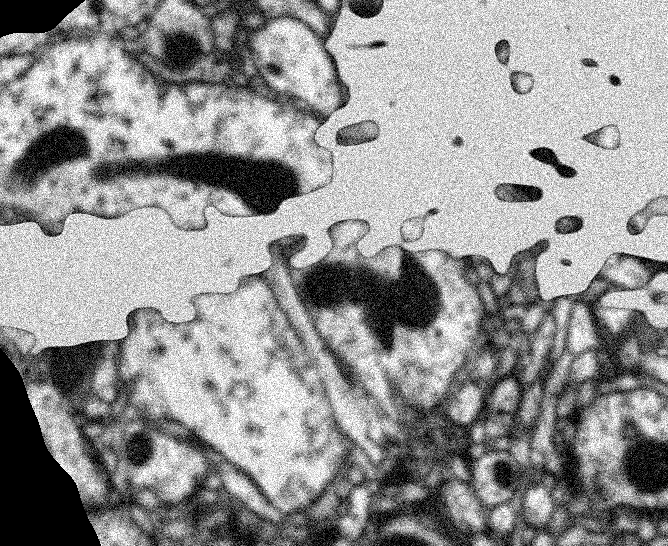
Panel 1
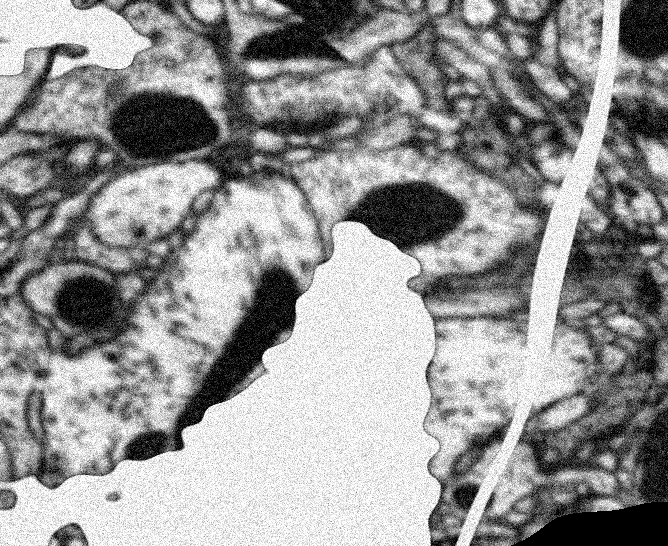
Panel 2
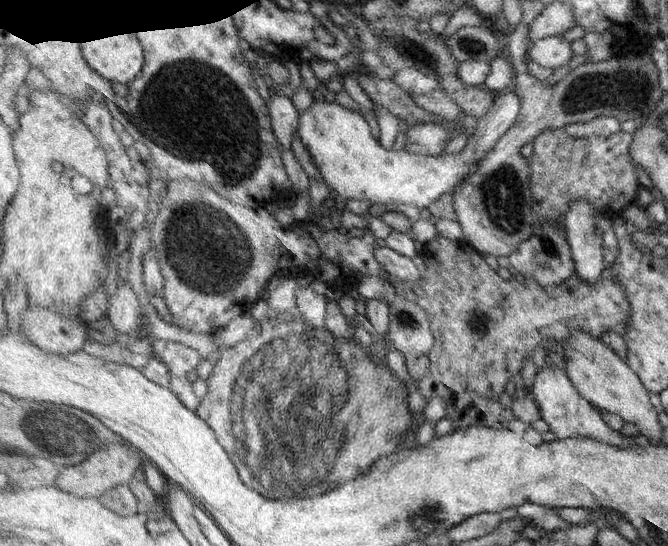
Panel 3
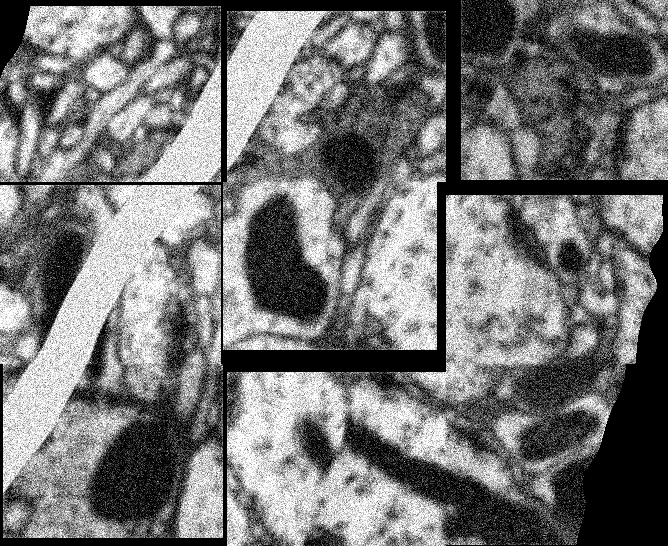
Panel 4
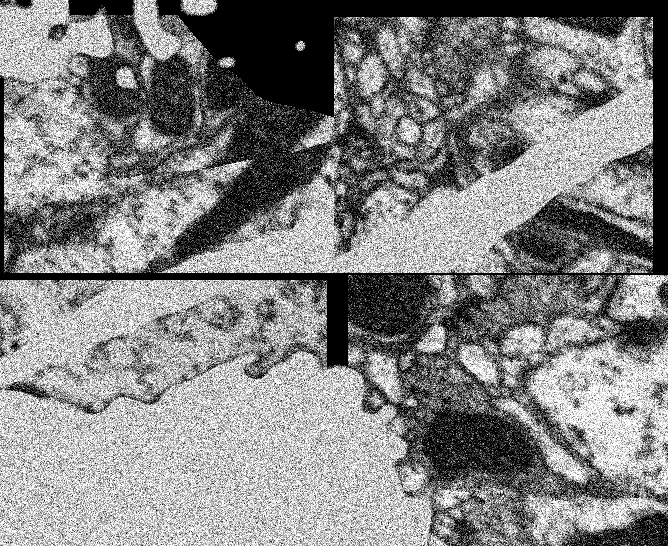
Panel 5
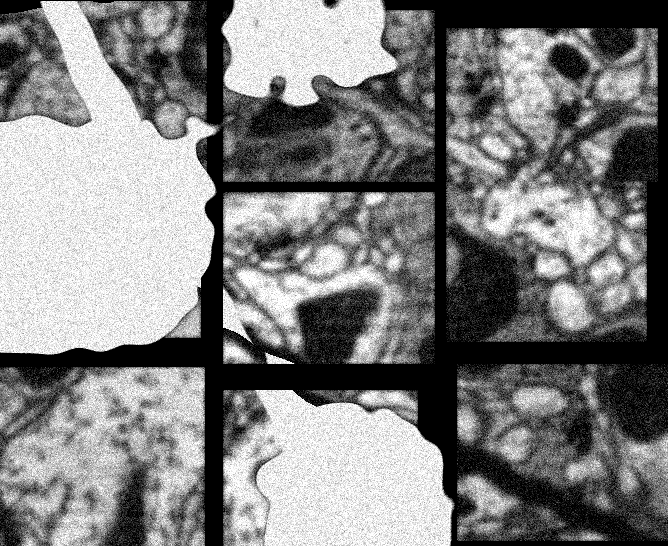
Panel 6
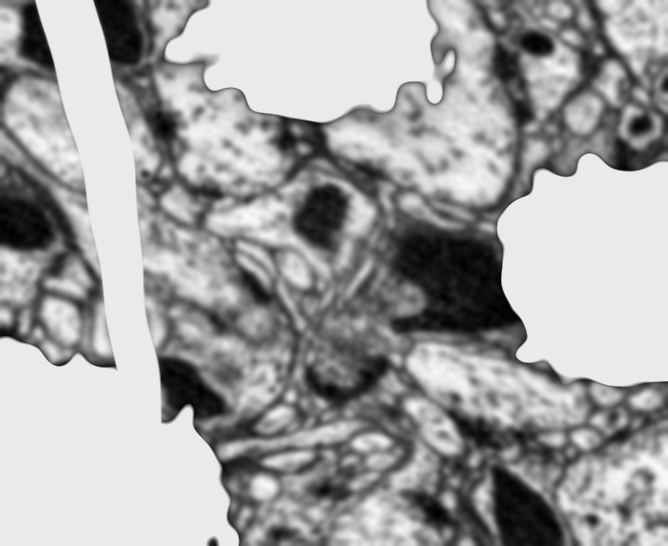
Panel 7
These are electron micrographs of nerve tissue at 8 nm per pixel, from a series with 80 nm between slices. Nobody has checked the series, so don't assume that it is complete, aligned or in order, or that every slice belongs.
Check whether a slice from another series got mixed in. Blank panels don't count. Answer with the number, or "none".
3

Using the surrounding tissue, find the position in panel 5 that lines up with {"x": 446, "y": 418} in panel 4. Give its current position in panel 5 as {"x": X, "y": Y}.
{"x": 158, "y": 182}

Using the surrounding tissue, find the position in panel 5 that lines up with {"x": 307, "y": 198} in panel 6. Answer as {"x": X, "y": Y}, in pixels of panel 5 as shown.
{"x": 545, "y": 122}

